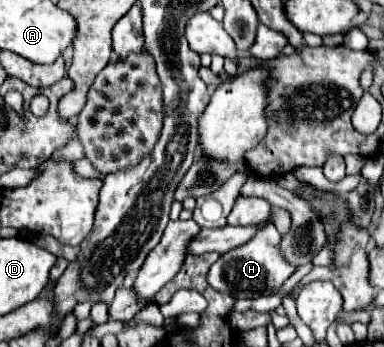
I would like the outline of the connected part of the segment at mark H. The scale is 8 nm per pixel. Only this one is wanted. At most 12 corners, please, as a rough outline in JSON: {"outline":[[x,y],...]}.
{"outline":[[267,225],[211,267],[211,287],[237,299],[279,293],[297,269]]}

